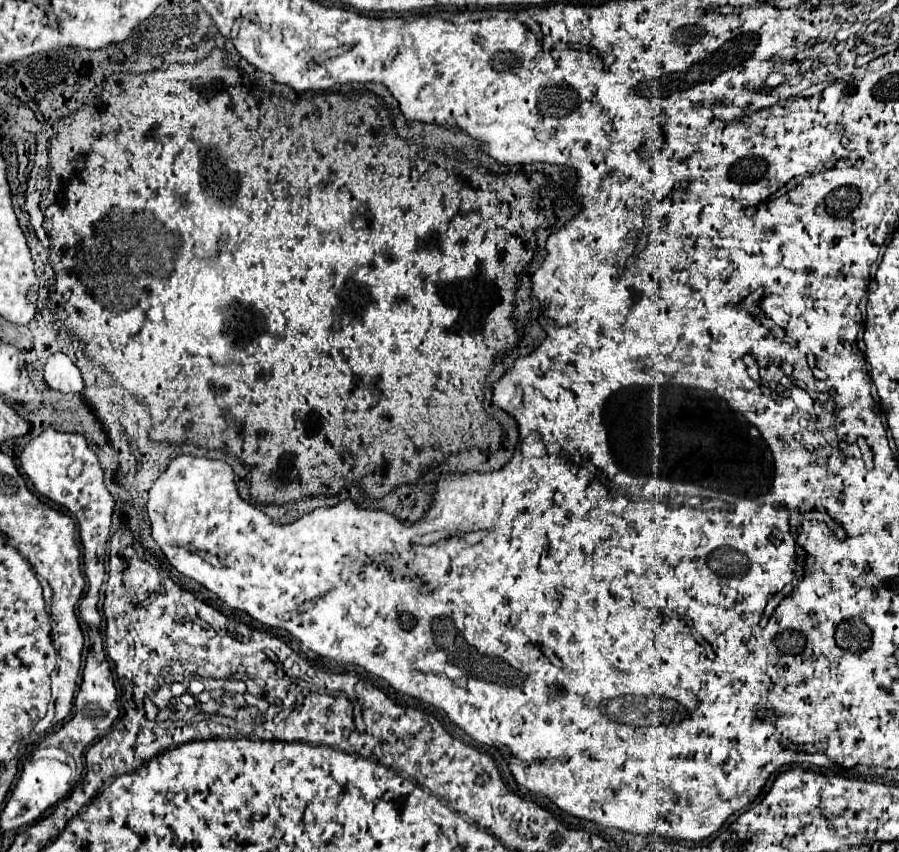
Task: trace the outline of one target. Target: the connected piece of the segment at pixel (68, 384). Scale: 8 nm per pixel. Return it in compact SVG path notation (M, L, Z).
M54 354L46 366L44 366L44 382L64 394L78 394L84 392L84 382L80 376L80 370L72 364L72 360L66 354Z

